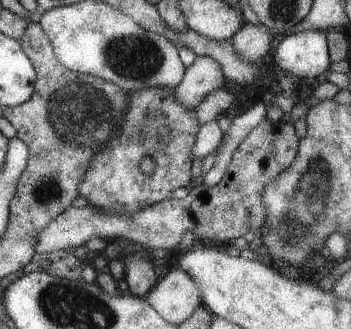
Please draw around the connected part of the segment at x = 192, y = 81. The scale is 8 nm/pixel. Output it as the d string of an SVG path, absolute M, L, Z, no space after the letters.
M197 56L191 66L186 67L182 82L173 92L178 104L196 110L210 92L224 89L226 81L222 66L214 58Z

